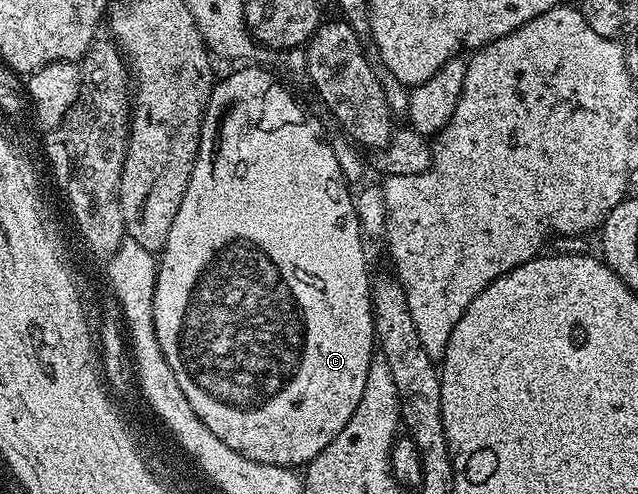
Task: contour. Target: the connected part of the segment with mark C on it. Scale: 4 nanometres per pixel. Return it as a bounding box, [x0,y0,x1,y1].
[153,67,377,467]

